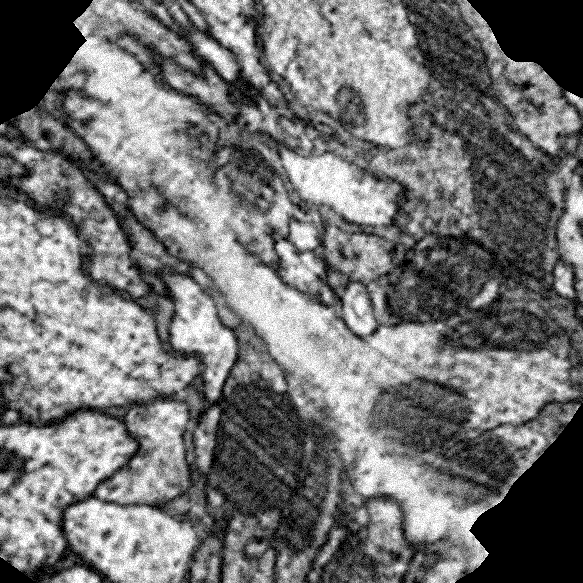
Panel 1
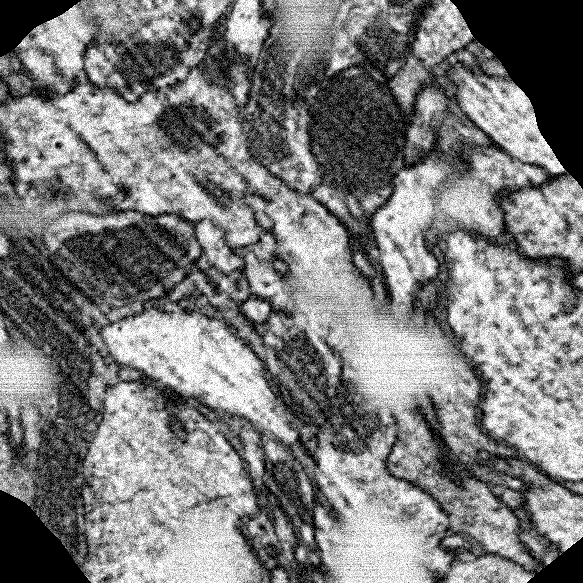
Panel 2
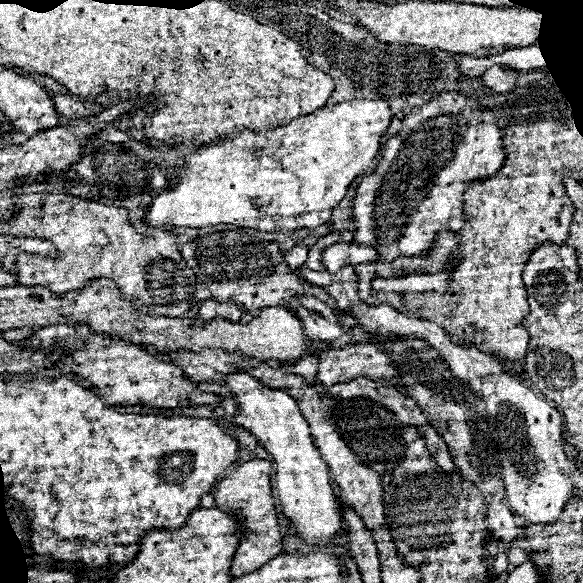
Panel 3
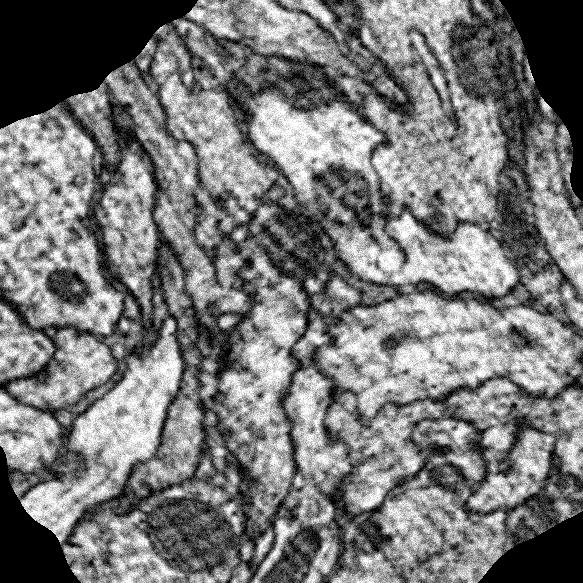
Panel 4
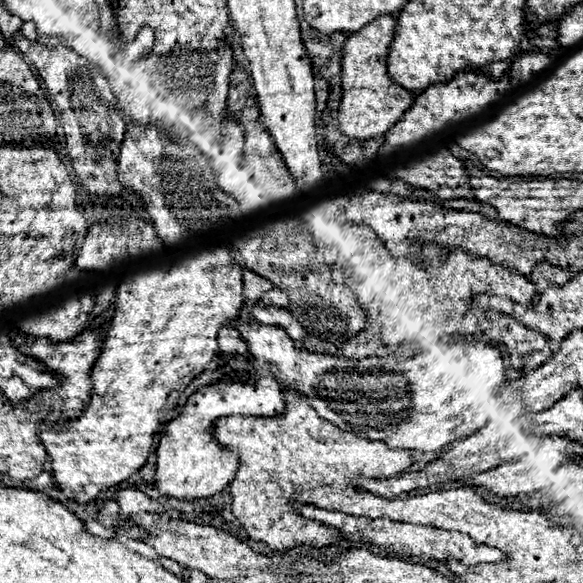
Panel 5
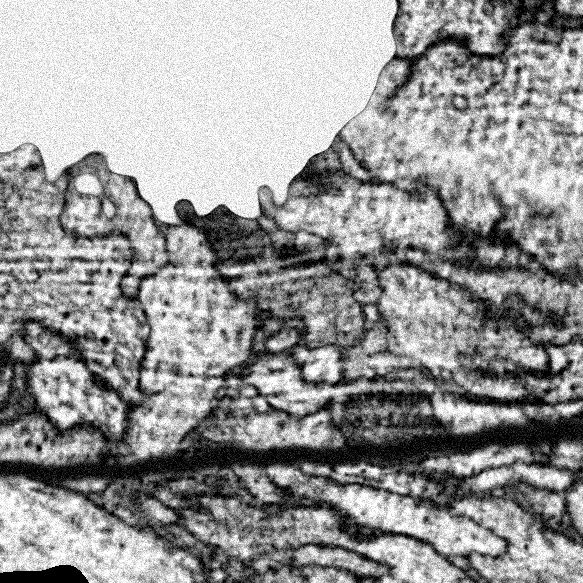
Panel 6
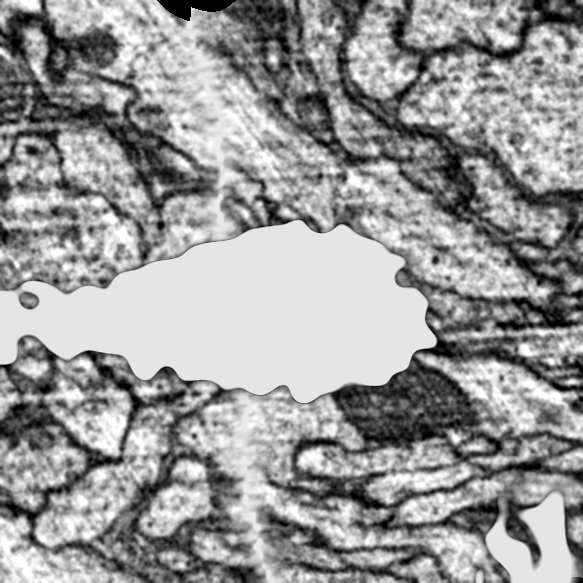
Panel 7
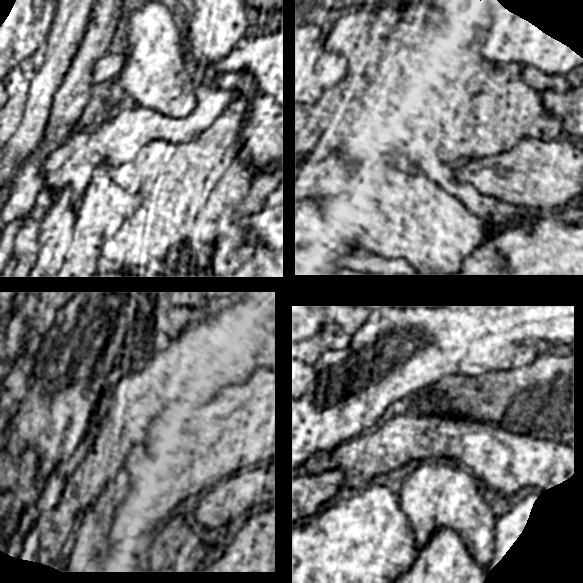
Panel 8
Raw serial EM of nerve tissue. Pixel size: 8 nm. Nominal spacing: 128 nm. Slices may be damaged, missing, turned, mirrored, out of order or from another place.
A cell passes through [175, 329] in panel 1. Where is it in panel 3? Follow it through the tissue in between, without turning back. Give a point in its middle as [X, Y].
[304, 488]

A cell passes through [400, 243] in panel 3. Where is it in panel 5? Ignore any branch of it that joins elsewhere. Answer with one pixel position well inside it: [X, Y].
[178, 287]

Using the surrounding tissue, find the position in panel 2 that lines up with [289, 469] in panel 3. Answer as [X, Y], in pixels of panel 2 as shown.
[438, 180]

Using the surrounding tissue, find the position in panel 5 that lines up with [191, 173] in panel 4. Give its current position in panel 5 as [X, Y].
[425, 256]

